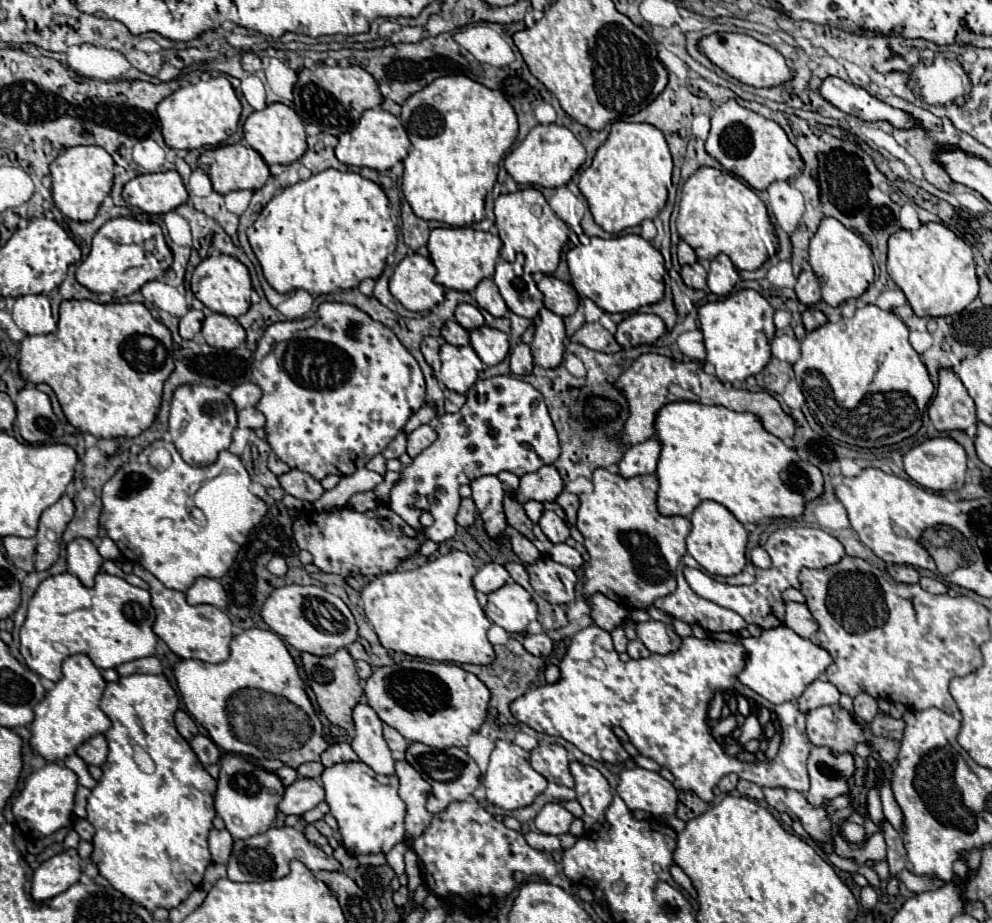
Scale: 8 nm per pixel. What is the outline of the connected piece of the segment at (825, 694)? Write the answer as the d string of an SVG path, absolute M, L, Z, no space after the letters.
M816 680L798 698L798 710L802 714L808 714L810 710L826 706L826 704L838 704L838 698L840 698L840 692L828 680Z

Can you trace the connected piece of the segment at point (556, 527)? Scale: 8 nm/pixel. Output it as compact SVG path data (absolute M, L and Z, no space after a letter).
M544 512L540 518L540 528L548 536L550 542L566 542L570 536L570 528L562 518L554 518L554 512Z

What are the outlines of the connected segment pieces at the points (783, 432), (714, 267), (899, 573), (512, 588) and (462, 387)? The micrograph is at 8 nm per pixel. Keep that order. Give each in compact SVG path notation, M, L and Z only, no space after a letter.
M736 388L730 390L732 392L726 392L726 398L732 398L726 400L726 406L730 410L752 412L754 416L758 416L762 426L780 440L788 440L792 436L792 418L788 418L788 414L780 408L776 398L772 398L768 392L748 392Z
M726 254L716 256L710 262L710 270L708 270L708 288L718 294L718 296L728 296L736 282L740 280L738 270L734 268L734 264L730 262L730 258Z
M888 566L888 572L898 580L898 582L906 582L906 584L916 584L920 580L920 574L916 568L912 566Z
M504 584L488 596L486 616L510 634L520 634L536 620L538 610L532 596L520 584Z
M448 342L440 348L442 370L438 372L438 380L458 394L466 394L470 386L478 380L478 374L484 370L482 360L474 352L472 346L452 346Z

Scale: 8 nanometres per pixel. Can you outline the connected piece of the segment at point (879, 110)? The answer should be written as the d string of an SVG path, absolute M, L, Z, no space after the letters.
M834 76L824 80L824 86L820 86L820 92L824 94L824 98L828 98L830 104L840 108L842 112L862 118L866 122L886 120L894 128L900 128L900 130L914 128L920 124L920 120L916 120L912 114L892 108L886 102L870 96L866 90L852 86L852 84L844 82L840 78L834 78Z

